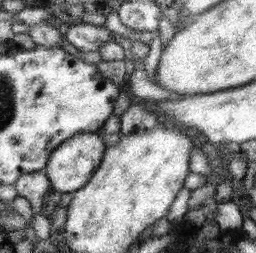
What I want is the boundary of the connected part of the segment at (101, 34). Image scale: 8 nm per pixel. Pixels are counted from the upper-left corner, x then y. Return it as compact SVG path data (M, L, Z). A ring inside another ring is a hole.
M82 22L71 25L64 37L67 44L71 44L79 51L98 51L101 43L113 40L113 31L105 25L97 26Z

